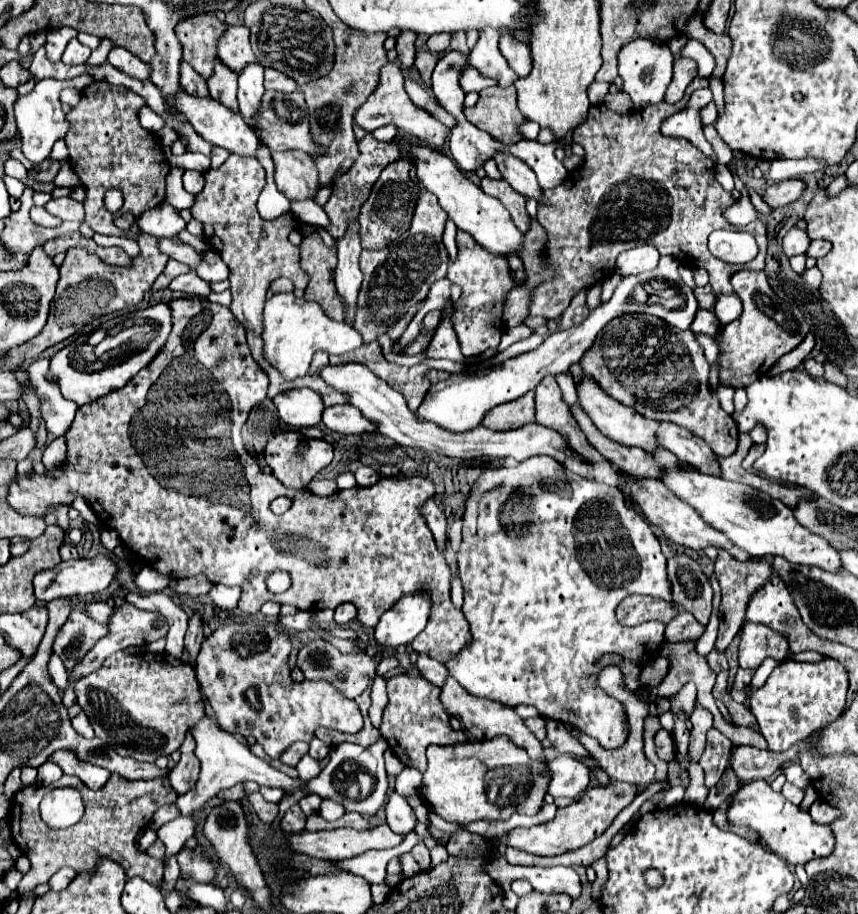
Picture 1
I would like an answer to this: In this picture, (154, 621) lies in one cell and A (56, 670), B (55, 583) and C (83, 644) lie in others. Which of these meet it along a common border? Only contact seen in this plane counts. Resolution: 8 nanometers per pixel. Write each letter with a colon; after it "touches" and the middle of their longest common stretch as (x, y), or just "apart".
A: touches (67, 677)
B: apart
C: touches (90, 648)

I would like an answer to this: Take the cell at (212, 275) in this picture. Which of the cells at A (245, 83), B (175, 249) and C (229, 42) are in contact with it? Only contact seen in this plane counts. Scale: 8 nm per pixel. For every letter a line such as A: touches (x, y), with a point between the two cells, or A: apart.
A: apart
B: touches (199, 262)
C: apart

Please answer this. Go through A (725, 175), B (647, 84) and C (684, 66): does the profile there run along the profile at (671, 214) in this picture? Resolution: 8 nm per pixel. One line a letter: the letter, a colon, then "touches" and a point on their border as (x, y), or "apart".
A: touches (719, 182)
B: touches (649, 105)
C: touches (682, 95)

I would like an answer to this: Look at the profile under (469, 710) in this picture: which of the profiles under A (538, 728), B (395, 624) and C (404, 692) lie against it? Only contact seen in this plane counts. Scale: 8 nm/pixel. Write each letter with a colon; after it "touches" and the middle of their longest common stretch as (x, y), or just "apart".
A: touches (531, 731)
B: apart
C: touches (442, 703)

